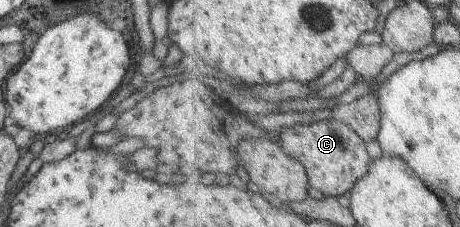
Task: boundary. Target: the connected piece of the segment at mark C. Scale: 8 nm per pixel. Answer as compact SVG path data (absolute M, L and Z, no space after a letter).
M325 119L321 122L310 122L308 125L293 126L282 134L283 147L289 154L304 163L308 169L310 184L319 189L325 196L351 194L357 181L368 172L372 163L367 152L365 140L349 124L339 119Z

